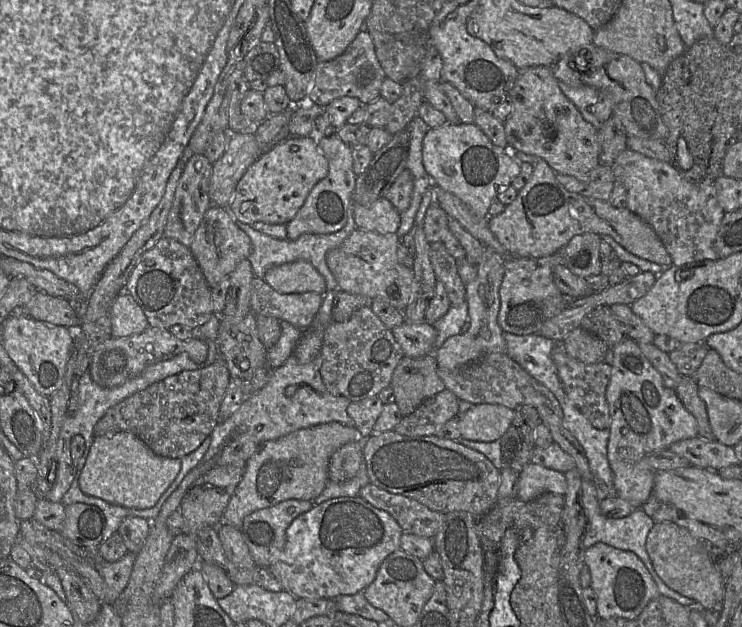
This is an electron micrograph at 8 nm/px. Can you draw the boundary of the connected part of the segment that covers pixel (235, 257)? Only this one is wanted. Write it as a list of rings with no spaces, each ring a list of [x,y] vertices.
[[[211,206],[197,228],[189,249],[207,283],[213,288],[224,277],[229,276],[239,262],[249,257],[251,241],[249,236],[232,220],[229,206],[228,208]]]

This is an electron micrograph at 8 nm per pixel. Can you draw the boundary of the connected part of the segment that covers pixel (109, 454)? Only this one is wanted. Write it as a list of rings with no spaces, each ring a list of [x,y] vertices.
[[[118,432],[112,436],[94,437],[79,487],[84,494],[110,504],[143,510],[155,506],[180,469],[180,459],[159,456],[135,434]]]

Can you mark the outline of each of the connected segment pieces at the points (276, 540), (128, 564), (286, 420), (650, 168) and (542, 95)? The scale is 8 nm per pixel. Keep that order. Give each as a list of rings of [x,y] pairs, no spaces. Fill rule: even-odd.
[[[290,499],[245,517],[240,530],[258,567],[269,567],[285,546],[289,525],[314,505],[313,501]]]
[[[127,552],[118,561],[94,564],[108,586],[106,604],[114,604],[119,595],[121,595],[126,588],[126,585],[130,580],[135,559],[136,555]]]
[[[320,354],[307,364],[300,364],[292,355],[281,366],[274,369],[265,387],[256,394],[246,397],[225,421],[218,423],[213,429],[210,446],[201,462],[215,459],[236,434],[251,434],[259,443],[264,443],[300,429],[329,422],[353,427],[353,420],[347,412],[350,401],[327,391],[320,373],[321,365]]]
[[[629,148],[618,155],[611,168],[616,180],[627,190],[626,208],[654,229],[671,256],[672,265],[720,259],[714,242],[725,212],[718,203],[714,183],[692,184],[671,163],[649,158]]]
[[[543,65],[519,71],[513,88],[506,95],[512,111],[504,124],[509,151],[523,152],[545,160],[557,174],[585,180],[600,165],[598,130],[585,121],[577,107],[564,95],[552,70]]]

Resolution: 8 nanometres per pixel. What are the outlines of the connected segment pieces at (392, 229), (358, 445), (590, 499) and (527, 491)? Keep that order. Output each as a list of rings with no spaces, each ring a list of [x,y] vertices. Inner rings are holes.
[[[384,197],[369,206],[352,204],[352,215],[357,229],[379,234],[396,234],[401,222],[399,212]]]
[[[364,440],[347,443],[331,456],[328,466],[330,482],[343,483],[357,475],[364,462]]]
[[[582,479],[581,482],[581,506],[585,518],[585,532],[583,538],[583,547],[585,551],[596,543],[604,543],[616,549],[632,551],[641,559],[648,569],[661,595],[671,598],[686,607],[693,606],[696,609],[703,609],[699,602],[683,596],[669,588],[656,573],[645,547],[648,533],[655,524],[651,517],[649,517],[641,508],[636,508],[632,513],[623,518],[614,519],[605,517],[600,511],[600,502],[602,500],[599,499],[598,489],[594,482],[586,479]]]
[[[534,463],[524,466],[518,476],[518,499],[529,503],[542,494],[564,496],[567,482],[563,473]]]

